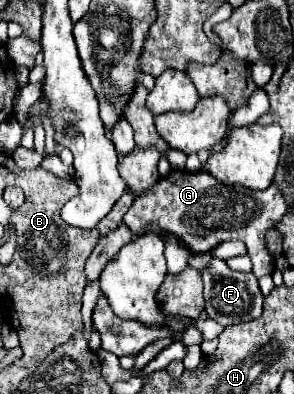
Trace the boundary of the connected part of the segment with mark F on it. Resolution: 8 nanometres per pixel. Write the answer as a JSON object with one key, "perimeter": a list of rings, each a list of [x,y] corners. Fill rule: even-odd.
{"perimeter":[[[214,258],[206,270],[202,270],[204,278],[204,300],[208,316],[222,326],[230,326],[236,322],[246,322],[258,318],[262,314],[262,292],[254,274],[244,274],[228,268],[228,264],[220,258]]]}

